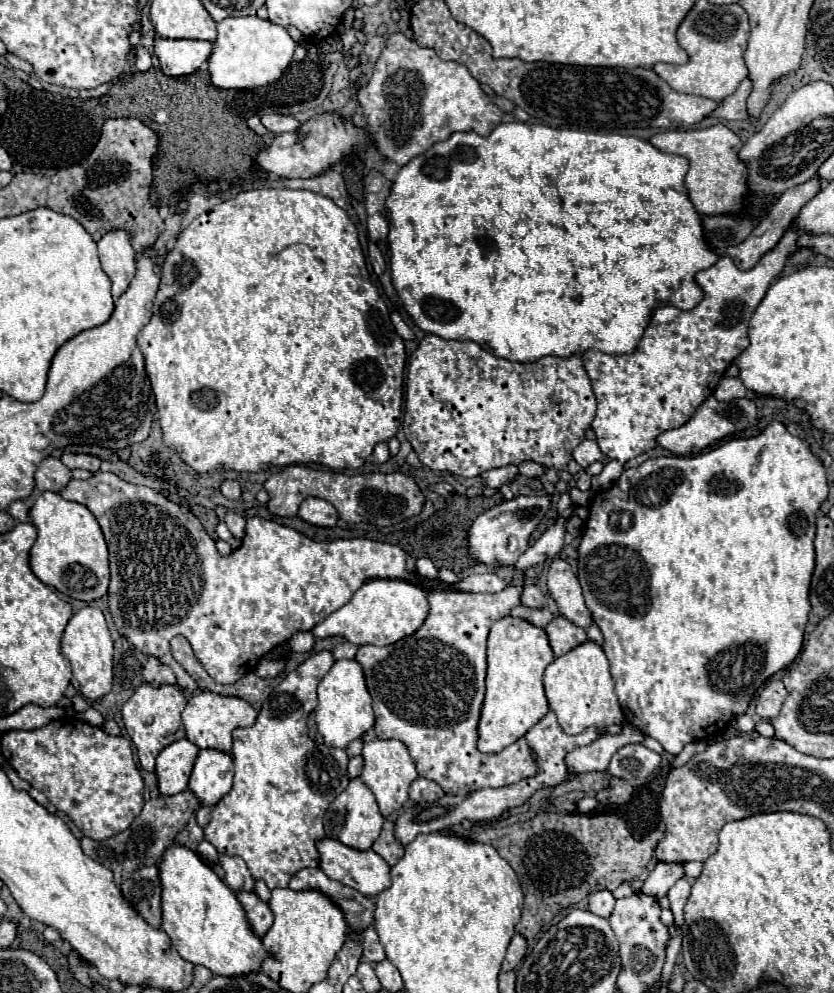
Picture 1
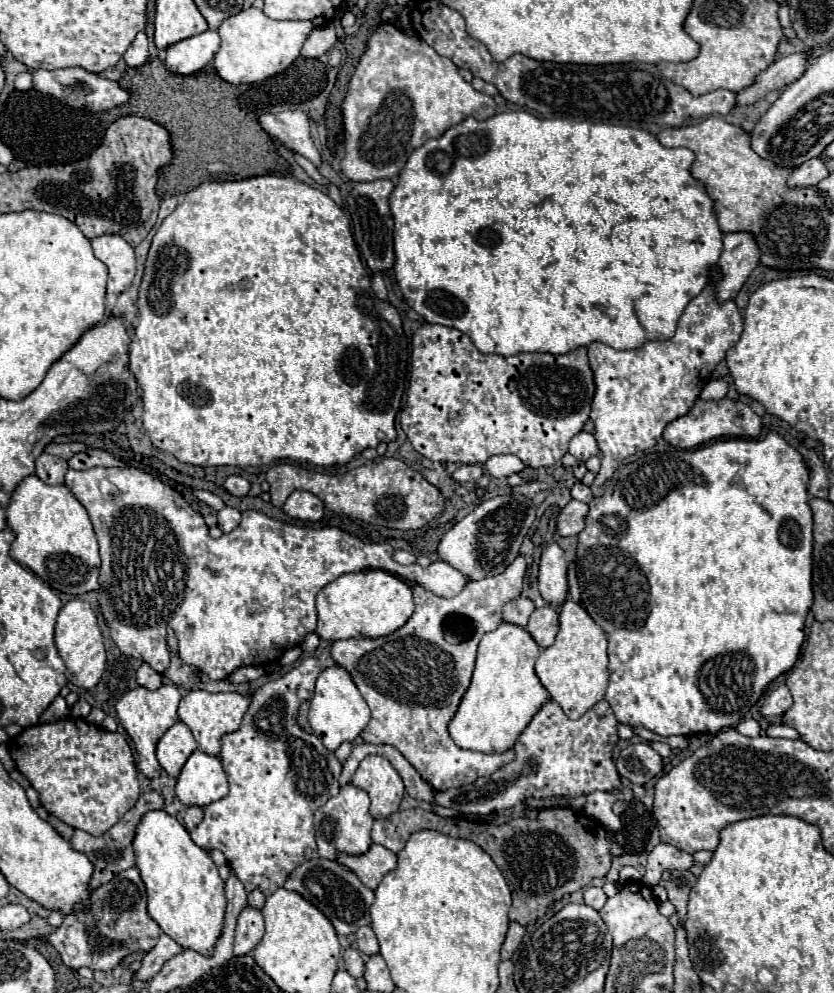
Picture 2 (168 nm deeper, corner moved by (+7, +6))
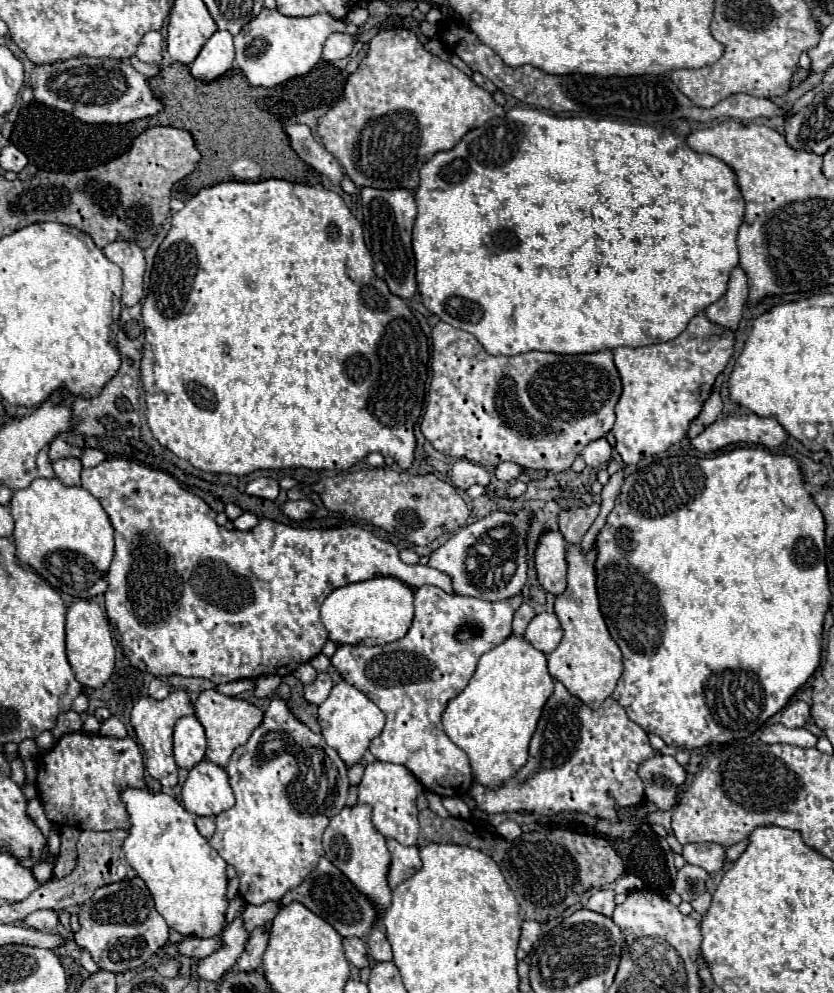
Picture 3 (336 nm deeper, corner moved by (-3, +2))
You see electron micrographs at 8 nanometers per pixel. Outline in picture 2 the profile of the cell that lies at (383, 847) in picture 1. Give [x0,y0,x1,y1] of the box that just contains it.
[372,807,622,927]

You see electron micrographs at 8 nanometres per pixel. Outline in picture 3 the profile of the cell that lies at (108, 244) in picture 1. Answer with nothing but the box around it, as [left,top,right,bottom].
[104,241,144,305]

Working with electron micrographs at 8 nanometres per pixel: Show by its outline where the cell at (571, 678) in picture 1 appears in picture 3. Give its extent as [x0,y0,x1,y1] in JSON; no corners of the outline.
[548,545,622,709]

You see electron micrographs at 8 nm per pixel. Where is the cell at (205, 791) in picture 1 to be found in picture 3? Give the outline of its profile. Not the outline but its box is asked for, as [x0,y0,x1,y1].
[182,759,234,817]

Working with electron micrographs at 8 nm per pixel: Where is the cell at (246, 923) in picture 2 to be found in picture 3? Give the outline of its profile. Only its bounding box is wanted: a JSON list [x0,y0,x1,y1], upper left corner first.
[238,927,268,973]

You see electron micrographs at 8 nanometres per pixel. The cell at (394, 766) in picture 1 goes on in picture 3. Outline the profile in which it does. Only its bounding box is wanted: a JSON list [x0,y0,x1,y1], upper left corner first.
[358,761,422,845]

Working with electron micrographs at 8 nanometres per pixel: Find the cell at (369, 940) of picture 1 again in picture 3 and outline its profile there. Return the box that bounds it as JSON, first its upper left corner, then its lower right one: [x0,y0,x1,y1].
[368,929,392,961]

